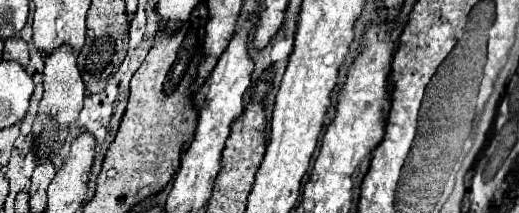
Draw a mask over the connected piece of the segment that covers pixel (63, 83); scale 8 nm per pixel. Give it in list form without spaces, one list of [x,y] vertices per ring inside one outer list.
[[[66,45],[50,53],[46,57],[44,79],[52,79],[52,107],[58,107],[58,139],[64,143],[84,101],[84,83],[76,67],[76,53]]]

